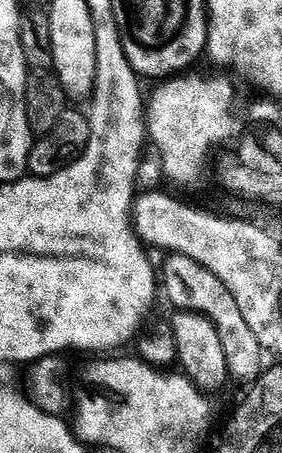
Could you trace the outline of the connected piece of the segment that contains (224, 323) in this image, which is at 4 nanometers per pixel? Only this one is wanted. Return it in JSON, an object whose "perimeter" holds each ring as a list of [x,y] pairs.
{"perimeter":[[[169,255],[162,266],[162,288],[168,303],[177,311],[202,313],[210,318],[222,343],[223,354],[229,365],[229,375],[245,384],[255,383],[264,362],[264,351],[250,327],[244,321],[238,306],[220,280],[198,263],[179,255]]]}

